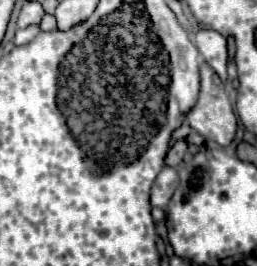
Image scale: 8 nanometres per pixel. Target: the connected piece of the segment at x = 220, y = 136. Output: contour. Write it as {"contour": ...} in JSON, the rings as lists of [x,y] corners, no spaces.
{"contour":[[[209,64],[201,66],[201,94],[195,108],[189,112],[187,122],[195,132],[207,136],[219,146],[229,146],[235,138],[237,118],[221,78],[211,70]]]}

